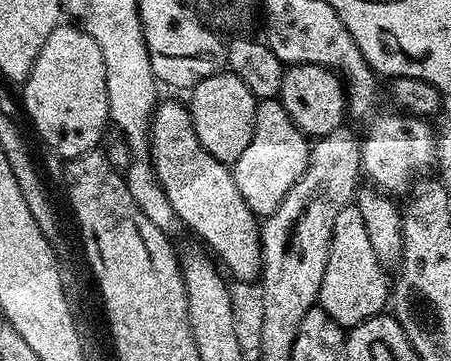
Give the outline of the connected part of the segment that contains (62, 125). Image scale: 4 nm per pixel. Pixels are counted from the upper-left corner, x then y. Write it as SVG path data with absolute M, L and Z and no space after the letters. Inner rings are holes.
M61 24L46 36L22 89L24 110L33 128L54 153L61 154L61 159L82 156L105 141L104 129L110 126L106 60L102 60L102 48L79 25Z

